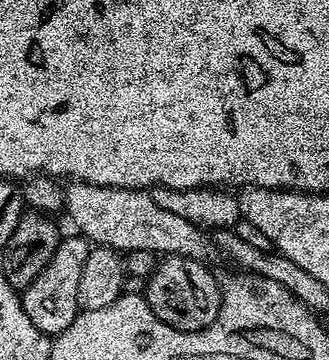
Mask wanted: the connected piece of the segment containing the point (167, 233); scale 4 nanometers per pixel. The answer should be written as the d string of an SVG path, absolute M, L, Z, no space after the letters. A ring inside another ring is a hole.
M72 181L64 189L64 209L72 220L72 225L77 234L87 237L93 246L123 251L150 251L157 255L171 255L174 257L189 257L195 261L211 262L212 256L217 256L216 242L208 237L203 228L190 219L182 219L182 215L174 215L174 211L166 211L166 207L158 207L155 196L143 189L119 189L105 185L91 185L85 181Z

